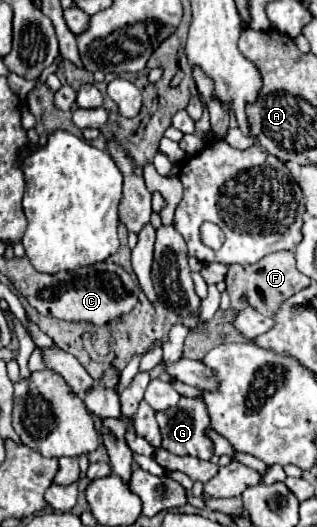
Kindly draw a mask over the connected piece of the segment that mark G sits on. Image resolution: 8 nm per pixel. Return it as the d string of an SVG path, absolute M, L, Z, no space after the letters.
M182 396L178 406L156 414L160 432L162 432L162 448L176 456L196 456L200 460L210 460L214 454L214 444L204 436L204 430L210 426L210 416L206 412L206 404L202 398L186 398Z

